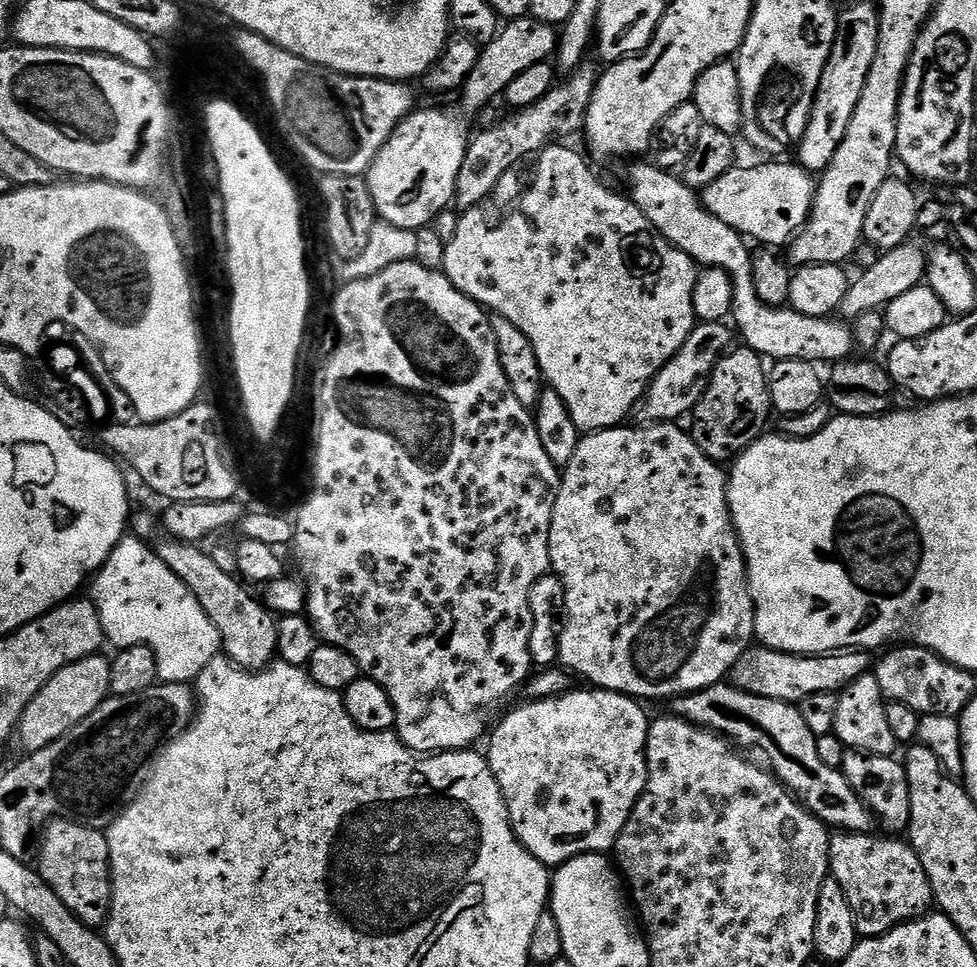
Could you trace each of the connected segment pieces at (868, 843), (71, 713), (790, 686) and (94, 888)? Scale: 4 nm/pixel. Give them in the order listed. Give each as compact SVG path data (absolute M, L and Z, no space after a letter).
M849 832L833 835L828 841L831 879L836 880L838 886L842 886L846 902L850 902L850 910L854 914L857 933L864 938L885 936L890 929L897 928L899 924L907 924L909 920L925 915L934 904L930 878L926 878L926 870L922 870L922 862L911 844L900 838L876 835Z
M104 654L87 656L78 662L68 664L58 670L38 690L36 697L26 706L18 725L18 740L28 754L39 754L43 748L49 748L54 741L62 740L67 732L78 726L87 716L96 715L97 710L109 699L112 687L110 686L110 670L112 665L109 657Z
M753 646L742 654L742 658L738 658L738 662L732 667L730 680L735 687L755 696L799 702L810 694L839 693L859 676L869 675L868 656L869 653L864 650L829 652L818 656L793 656L791 652Z
M56 818L43 829L44 837L40 840L40 877L62 898L62 902L72 913L83 922L87 928L103 929L107 918L108 908L112 904L112 867L110 866L110 850L108 837L96 826L89 826L84 822L77 822L72 818Z

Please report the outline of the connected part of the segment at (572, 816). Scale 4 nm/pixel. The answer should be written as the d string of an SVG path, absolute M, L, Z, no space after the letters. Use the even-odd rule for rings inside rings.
M569 690L563 696L551 696L545 700L532 700L521 708L516 708L496 729L492 732L492 741L488 744L486 755L488 765L498 782L498 786L504 795L504 805L508 808L508 817L512 823L512 829L521 846L534 858L538 858L545 866L559 866L565 864L570 858L599 852L608 854L615 849L618 834L622 834L622 826L630 818L638 798L644 792L646 778L648 777L648 759L646 758L646 746L648 745L648 726L650 716L647 716L641 705L631 696L623 696L621 692L605 692L603 690L588 690L592 692L576 692Z

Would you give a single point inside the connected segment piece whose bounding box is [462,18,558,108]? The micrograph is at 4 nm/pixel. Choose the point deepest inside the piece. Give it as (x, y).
(523, 42)

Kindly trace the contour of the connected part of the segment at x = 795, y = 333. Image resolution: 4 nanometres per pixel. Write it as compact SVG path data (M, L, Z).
M644 162L633 163L636 165L628 172L627 191L632 203L638 206L638 210L642 210L642 214L646 214L661 236L665 236L674 247L696 261L697 265L726 270L726 274L730 274L734 282L734 306L730 320L739 339L741 336L744 339L741 341L747 347L772 362L805 360L817 366L831 366L853 355L856 340L852 337L851 323L832 316L804 316L800 312L793 312L791 307L772 308L762 302L754 290L752 252L747 248L749 245L745 237L726 226L722 218L714 218L714 214L704 208L704 201L697 189L688 187L683 179L676 178L663 184L656 180L658 168L655 163L640 163Z

